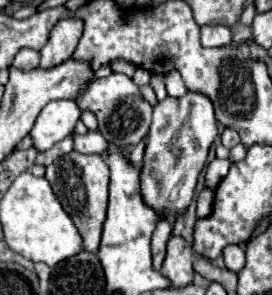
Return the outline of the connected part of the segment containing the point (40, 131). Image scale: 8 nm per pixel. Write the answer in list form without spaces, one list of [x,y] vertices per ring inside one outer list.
[[[53,100],[49,102],[35,120],[31,128],[33,146],[43,152],[53,144],[61,142],[67,134],[73,132],[75,124],[81,118],[81,108],[75,100]]]

